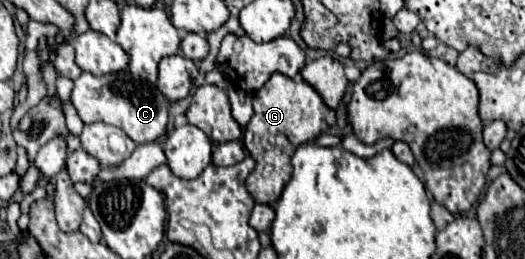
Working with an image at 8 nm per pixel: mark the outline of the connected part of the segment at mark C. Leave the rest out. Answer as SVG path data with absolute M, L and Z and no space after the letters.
M120 70L116 74L106 74L100 78L82 72L82 76L74 82L72 104L84 124L104 122L116 126L124 130L136 144L156 142L160 136L166 134L170 100L160 90L156 90L156 84L144 78L134 78L128 70Z

